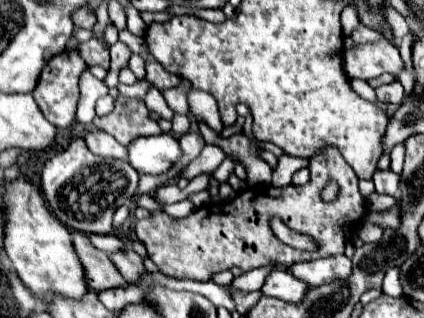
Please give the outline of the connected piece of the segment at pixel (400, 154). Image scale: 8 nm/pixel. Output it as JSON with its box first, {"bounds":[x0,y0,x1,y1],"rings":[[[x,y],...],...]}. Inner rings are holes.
{"bounds":[390,144,404,172],"rings":[[[396,144],[390,152],[390,158],[392,158],[392,164],[390,164],[390,170],[394,172],[402,172],[402,164],[404,164],[404,144]]]}

